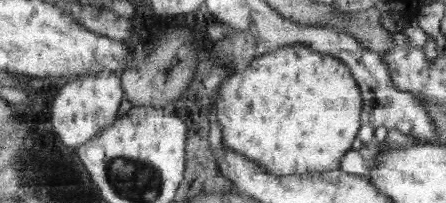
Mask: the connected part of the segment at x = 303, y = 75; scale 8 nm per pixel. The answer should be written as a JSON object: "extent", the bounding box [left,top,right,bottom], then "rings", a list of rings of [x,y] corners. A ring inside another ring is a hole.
{"extent":[212,44,365,175],"rings":[[[292,44],[261,53],[246,68],[218,84],[212,115],[221,129],[226,148],[245,155],[272,175],[294,175],[338,170],[338,165],[363,126],[365,100],[353,72],[341,59],[324,55],[307,44]]]}

